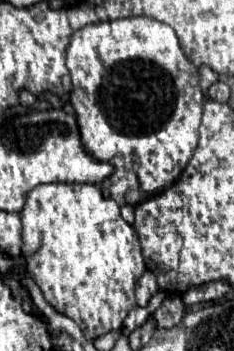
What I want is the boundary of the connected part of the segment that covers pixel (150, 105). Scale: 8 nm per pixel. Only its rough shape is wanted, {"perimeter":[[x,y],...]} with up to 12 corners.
{"perimeter":[[151,17],[87,25],[67,69],[101,183],[137,205],[197,147],[197,67]]}

